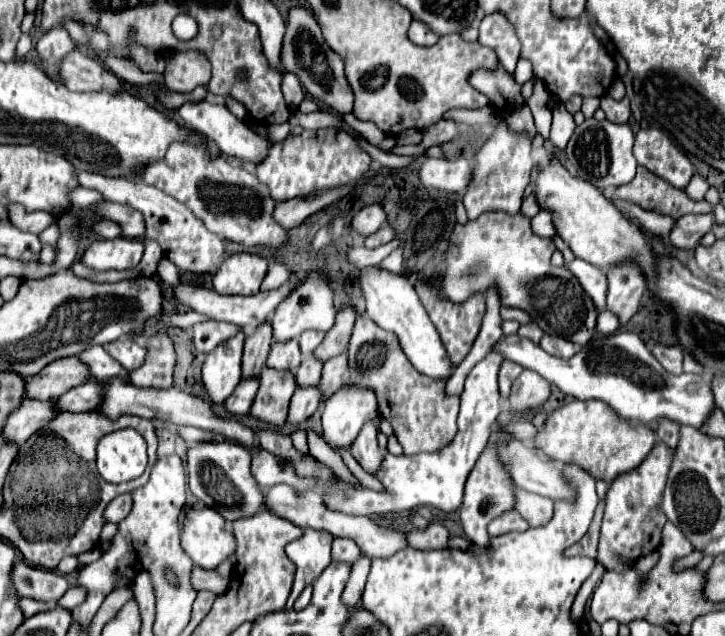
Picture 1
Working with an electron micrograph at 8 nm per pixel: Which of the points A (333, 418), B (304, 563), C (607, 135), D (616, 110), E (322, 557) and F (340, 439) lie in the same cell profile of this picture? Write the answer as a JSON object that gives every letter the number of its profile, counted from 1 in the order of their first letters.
{"A":1,"B":2,"C":3,"D":4,"E":2,"F":1}

